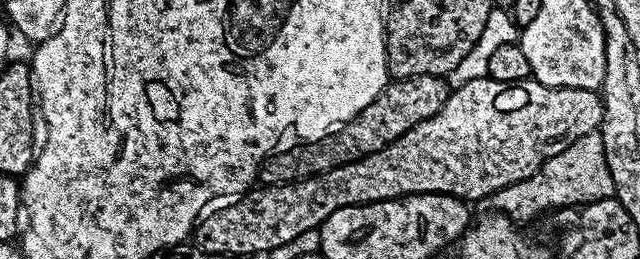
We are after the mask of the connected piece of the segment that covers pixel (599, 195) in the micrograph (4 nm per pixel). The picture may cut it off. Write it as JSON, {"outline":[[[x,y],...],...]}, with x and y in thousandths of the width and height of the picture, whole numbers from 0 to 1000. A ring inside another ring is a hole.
{"outline":[[[927,506],[906,529],[906,544],[888,560],[888,575],[881,575],[881,591],[869,591],[869,606],[863,606],[842,660],[831,668],[831,683],[798,722],[781,730],[773,753],[764,757],[763,784],[772,795],[767,803],[773,819],[789,822],[805,853],[817,853],[816,846],[836,842],[834,849],[839,849],[875,799],[900,799],[913,784],[930,784],[934,768],[952,768],[958,753],[959,703],[956,668],[950,653],[950,622],[944,606],[944,544],[934,506]]]}

